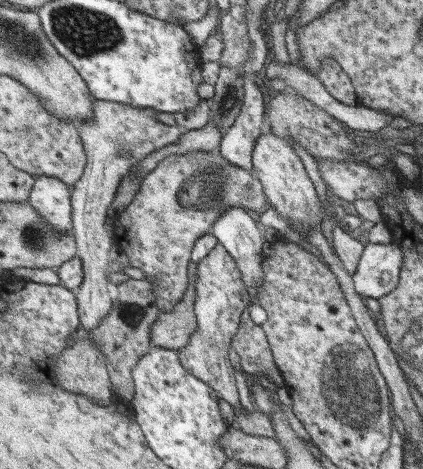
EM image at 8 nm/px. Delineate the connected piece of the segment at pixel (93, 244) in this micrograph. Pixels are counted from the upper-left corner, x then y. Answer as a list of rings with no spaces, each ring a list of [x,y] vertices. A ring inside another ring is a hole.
[[[98,100],[94,102],[92,119],[80,122],[79,134],[82,136],[86,166],[79,182],[71,190],[71,231],[77,243],[77,258],[82,261],[83,281],[76,295],[79,303],[80,327],[85,330],[96,328],[110,309],[110,299],[106,295],[106,271],[110,235],[104,231],[106,209],[117,190],[120,178],[130,171],[130,167],[146,158],[153,151],[178,142],[183,129],[162,124],[156,118],[156,111],[128,107],[122,103]]]

